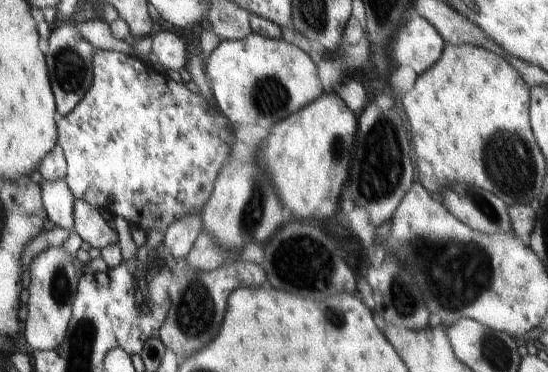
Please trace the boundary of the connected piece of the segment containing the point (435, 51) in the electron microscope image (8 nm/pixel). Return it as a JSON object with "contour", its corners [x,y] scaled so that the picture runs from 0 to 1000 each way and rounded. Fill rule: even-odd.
{"contour":[[[761,43],[741,62],[732,81],[724,81],[710,126],[714,159],[723,177],[750,180],[761,202],[768,202],[805,159],[812,118],[808,99],[797,89],[797,78],[790,78],[790,67],[783,67],[783,56],[776,56],[772,46]]]}

